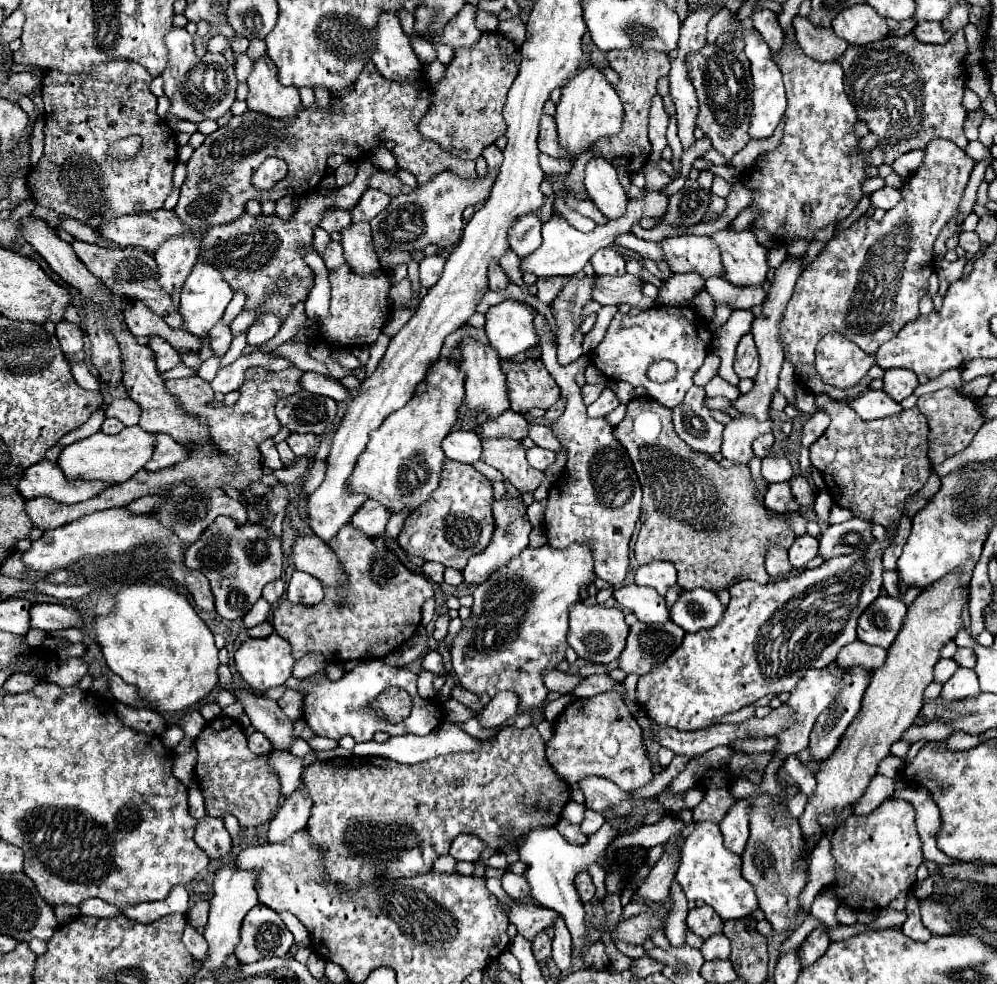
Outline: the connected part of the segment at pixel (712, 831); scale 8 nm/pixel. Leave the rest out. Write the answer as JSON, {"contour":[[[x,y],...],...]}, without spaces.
{"contour":[[[696,823],[694,831],[684,839],[680,849],[680,865],[678,865],[678,879],[680,887],[684,889],[688,901],[704,901],[716,913],[726,919],[742,919],[750,911],[758,909],[758,899],[754,895],[754,887],[742,877],[740,871],[740,857],[732,851],[726,851],[722,843],[722,835],[718,825],[714,823]]]}

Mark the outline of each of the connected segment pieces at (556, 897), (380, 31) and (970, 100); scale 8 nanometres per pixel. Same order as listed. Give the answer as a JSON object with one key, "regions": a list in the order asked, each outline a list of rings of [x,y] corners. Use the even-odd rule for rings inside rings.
{"regions":[[[[604,823],[598,833],[588,837],[586,845],[570,845],[554,827],[548,827],[546,831],[534,831],[526,843],[520,847],[520,861],[526,863],[526,881],[530,885],[530,895],[538,901],[538,905],[558,911],[570,933],[572,933],[572,947],[574,951],[580,951],[586,939],[586,927],[584,927],[584,905],[578,899],[578,891],[574,887],[574,875],[578,871],[586,871],[588,865],[596,863],[598,855],[618,837],[618,829],[612,823]]],[[[380,13],[376,27],[376,51],[372,53],[372,63],[378,71],[394,81],[406,77],[418,77],[422,63],[410,47],[406,33],[400,27],[400,21],[392,13]]],[[[964,89],[964,99],[962,99],[964,107],[968,111],[978,111],[980,109],[980,97],[972,91],[972,89]]]]}

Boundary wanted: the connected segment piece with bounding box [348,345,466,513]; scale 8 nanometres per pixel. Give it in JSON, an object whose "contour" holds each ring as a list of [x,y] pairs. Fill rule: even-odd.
{"contour":[[[460,345],[452,349],[452,355],[440,357],[434,367],[430,367],[424,379],[424,391],[414,393],[402,409],[390,413],[382,425],[370,433],[370,441],[358,457],[354,475],[350,477],[350,491],[366,493],[394,513],[404,507],[416,509],[430,499],[430,493],[440,483],[440,469],[444,463],[440,443],[456,425],[458,409],[464,399],[466,373],[460,369],[458,349]]]}

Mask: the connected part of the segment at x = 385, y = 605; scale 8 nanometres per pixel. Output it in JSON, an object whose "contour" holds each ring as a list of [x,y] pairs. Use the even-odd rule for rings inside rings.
{"contour":[[[354,525],[342,527],[334,543],[328,543],[348,573],[348,583],[340,589],[324,587],[324,601],[312,607],[292,605],[282,599],[274,609],[274,629],[292,645],[294,659],[308,651],[322,653],[330,663],[382,659],[404,645],[420,625],[420,607],[434,595],[424,575],[408,571],[386,547],[382,537],[368,537]]]}

